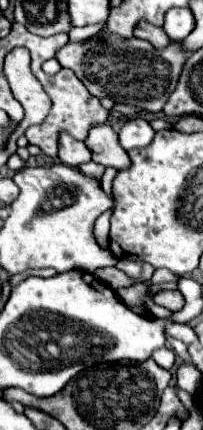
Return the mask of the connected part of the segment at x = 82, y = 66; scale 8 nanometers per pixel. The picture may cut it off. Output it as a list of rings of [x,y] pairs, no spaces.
[[[108,35],[104,39],[92,37],[84,43],[68,43],[56,53],[56,59],[62,67],[72,69],[92,95],[100,99],[110,97],[116,103],[158,113],[168,101],[168,85],[170,93],[176,87],[186,55],[176,41],[172,41],[166,49],[154,49],[150,43],[136,37],[124,39],[118,35]]]

